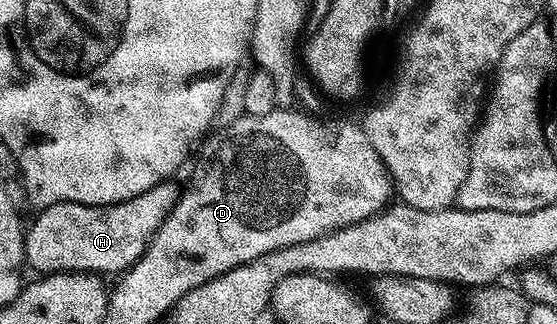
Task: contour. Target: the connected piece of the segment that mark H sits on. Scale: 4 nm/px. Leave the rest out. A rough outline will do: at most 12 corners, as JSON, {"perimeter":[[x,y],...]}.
{"perimeter":[[179,190],[56,202],[25,232],[38,275],[120,275],[145,255]]}

